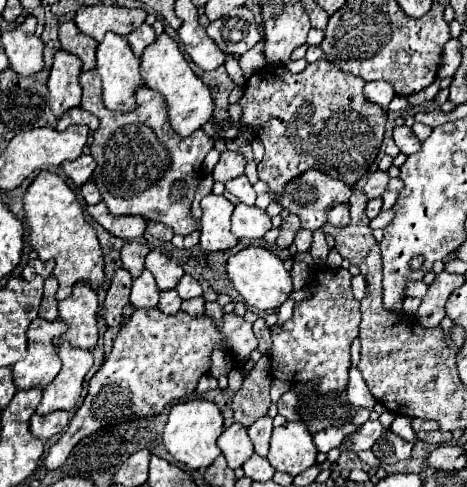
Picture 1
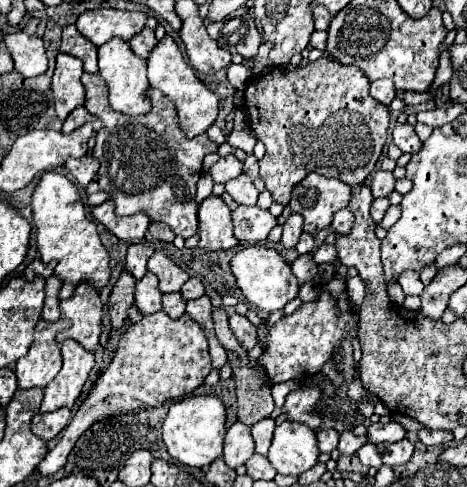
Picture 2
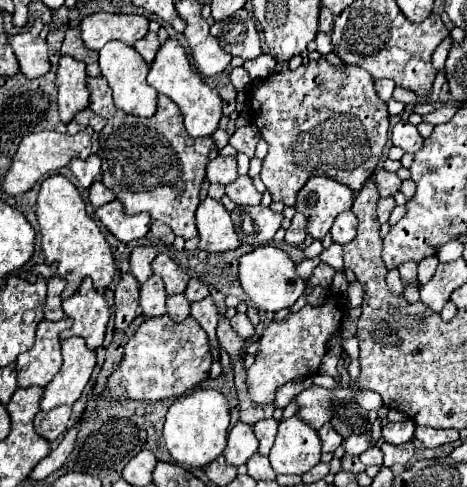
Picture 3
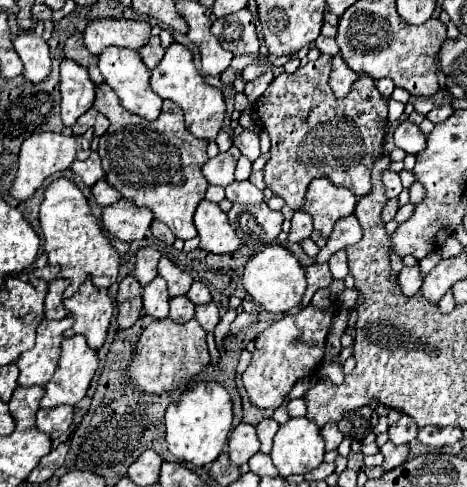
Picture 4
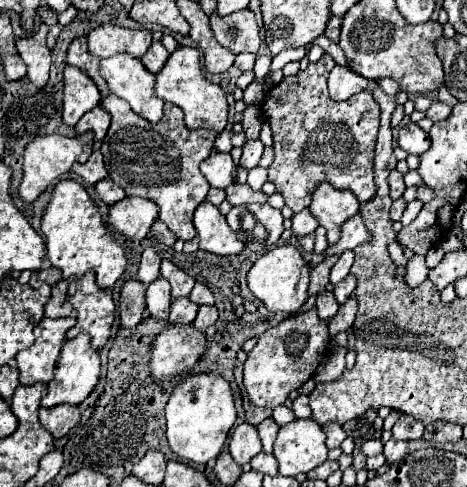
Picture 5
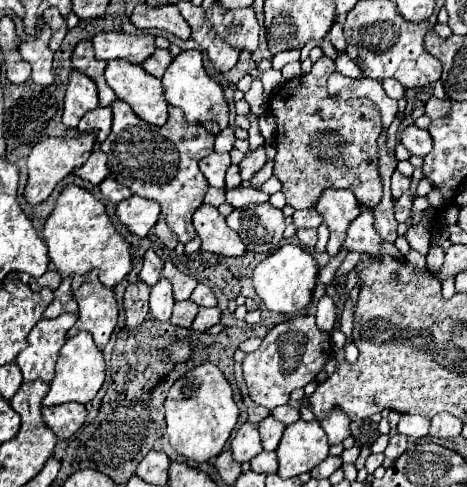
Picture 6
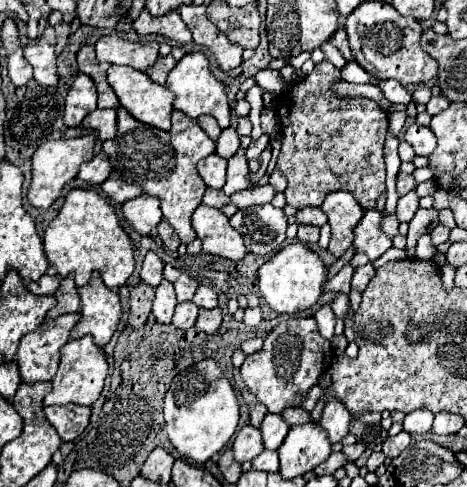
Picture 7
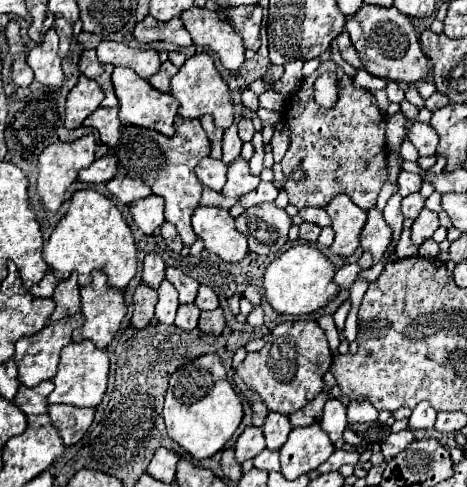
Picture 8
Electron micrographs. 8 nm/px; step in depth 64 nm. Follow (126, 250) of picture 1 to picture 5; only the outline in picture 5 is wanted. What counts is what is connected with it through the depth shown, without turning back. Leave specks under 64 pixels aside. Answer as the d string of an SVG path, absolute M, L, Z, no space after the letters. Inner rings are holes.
M146 248L142 252L142 258L140 258L140 266L138 266L138 280L142 284L152 284L156 278L158 278L158 270L160 270L160 254L154 250L154 248Z

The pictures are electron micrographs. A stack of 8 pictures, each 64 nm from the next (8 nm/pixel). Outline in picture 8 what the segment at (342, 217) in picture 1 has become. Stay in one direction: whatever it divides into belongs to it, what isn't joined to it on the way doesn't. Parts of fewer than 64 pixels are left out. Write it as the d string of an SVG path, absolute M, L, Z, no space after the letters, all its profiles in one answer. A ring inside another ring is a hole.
M376 208L368 210L368 220L360 232L360 248L364 252L370 252L374 262L380 262L390 242L392 242L392 230L382 218L382 212L378 212Z

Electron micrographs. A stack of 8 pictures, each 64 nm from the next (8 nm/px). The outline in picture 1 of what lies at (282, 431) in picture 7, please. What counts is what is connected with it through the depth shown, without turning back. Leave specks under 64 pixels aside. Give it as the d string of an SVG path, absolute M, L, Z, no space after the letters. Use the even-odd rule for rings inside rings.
M262 416L260 420L256 420L250 428L248 428L250 440L254 444L254 450L258 456L266 456L268 454L268 442L270 442L270 434L272 434L272 418L270 416Z

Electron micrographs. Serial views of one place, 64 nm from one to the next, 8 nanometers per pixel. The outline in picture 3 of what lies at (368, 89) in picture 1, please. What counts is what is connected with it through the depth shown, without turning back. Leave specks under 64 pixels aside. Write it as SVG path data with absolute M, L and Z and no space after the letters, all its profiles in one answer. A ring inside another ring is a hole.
M376 80L374 88L376 88L376 94L380 96L380 100L388 102L392 98L392 92L394 92L394 82L392 80Z

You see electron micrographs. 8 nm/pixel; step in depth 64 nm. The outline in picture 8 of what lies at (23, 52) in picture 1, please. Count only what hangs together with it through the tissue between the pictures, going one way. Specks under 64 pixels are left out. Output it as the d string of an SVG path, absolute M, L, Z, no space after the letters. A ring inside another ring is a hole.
M50 28L44 34L44 40L26 54L28 64L34 70L34 80L52 88L60 88L64 82L60 56L56 54L56 50L58 50L58 34L54 28Z

